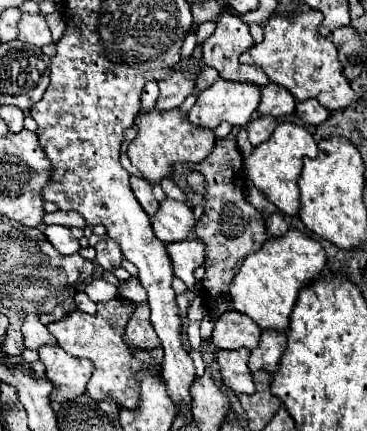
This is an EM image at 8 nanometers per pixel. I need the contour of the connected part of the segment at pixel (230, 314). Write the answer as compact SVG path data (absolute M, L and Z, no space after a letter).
M225 311L213 329L211 341L217 349L253 349L259 343L259 325L239 311Z

